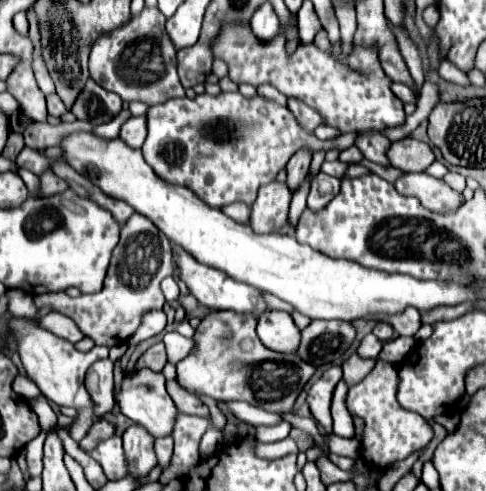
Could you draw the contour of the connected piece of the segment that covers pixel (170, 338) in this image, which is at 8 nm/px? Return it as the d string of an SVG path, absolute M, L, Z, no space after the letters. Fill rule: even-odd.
M166 332L164 346L166 346L166 360L176 366L180 360L184 360L186 356L190 356L194 352L196 342L194 342L194 338L186 338L178 332Z

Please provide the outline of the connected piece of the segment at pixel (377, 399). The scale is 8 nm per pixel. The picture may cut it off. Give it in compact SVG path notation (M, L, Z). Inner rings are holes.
M378 358L372 372L360 384L350 388L346 396L346 406L350 414L360 416L366 422L362 432L360 456L366 460L370 468L378 468L380 472L384 472L392 462L408 458L412 452L420 450L424 444L432 440L432 426L416 412L400 408L396 400L396 388L398 388L398 370L390 362Z

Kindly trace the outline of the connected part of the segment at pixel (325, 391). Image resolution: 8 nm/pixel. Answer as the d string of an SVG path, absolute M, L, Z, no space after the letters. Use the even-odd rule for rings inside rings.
M332 366L328 368L310 388L308 392L308 406L312 416L326 428L326 434L332 432L332 416L330 416L330 402L332 402L332 394L336 384L342 378L342 368L340 366Z

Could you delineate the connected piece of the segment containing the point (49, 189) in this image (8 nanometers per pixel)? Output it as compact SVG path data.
M44 172L44 174L40 176L40 180L42 180L42 184L40 184L42 196L52 196L52 194L60 194L60 192L68 190L68 184L66 184L62 178L54 176L52 172Z

